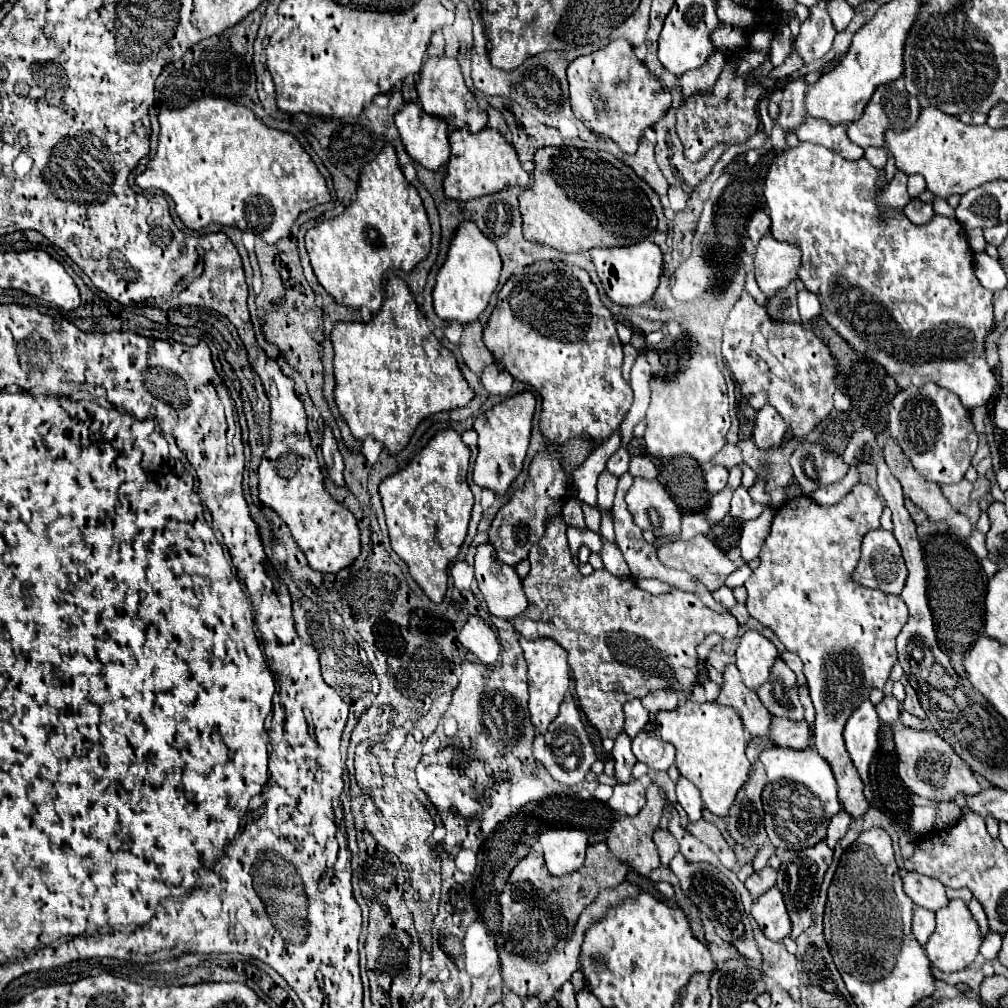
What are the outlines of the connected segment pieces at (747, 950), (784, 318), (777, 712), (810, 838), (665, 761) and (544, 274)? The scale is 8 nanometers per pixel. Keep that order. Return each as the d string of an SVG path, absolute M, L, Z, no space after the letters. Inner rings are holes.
M680 852L676 854L676 858L670 862L670 870L678 876L680 880L680 886L684 890L684 894L696 904L696 908L706 914L714 928L716 928L716 934L732 944L742 956L750 958L752 962L762 962L762 952L752 936L752 926L750 926L750 920L746 918L748 914L744 912L744 906L742 906L742 900L740 900L740 894L738 890L734 888L734 884L714 866L708 866L704 862L688 862Z
M792 282L790 286L776 290L776 294L772 298L768 298L766 312L774 324L788 324L788 322L802 324L800 314L798 314L798 306L796 306L796 294L798 294L798 290Z
M778 656L770 678L766 684L762 684L758 690L758 696L762 704L778 718L802 718L802 704L798 698L798 686L796 686L796 674L786 666L786 662Z
M776 746L762 752L762 764L768 774L768 784L762 794L764 826L772 846L776 850L802 850L822 842L826 834L826 818L832 818L842 810L838 802L838 784L828 760L816 754L816 750L792 750L792 748Z
M642 730L632 740L632 752L646 766L656 768L656 770L668 770L674 764L674 752L676 752L676 748L672 744L664 742L658 732L654 732L654 730Z
M536 262L532 266L528 266L524 272L520 274L514 274L500 290L498 294L498 304L488 320L488 326L484 330L484 344L486 348L494 354L494 358L512 374L514 380L518 382L524 382L524 384L530 384L542 398L542 412L540 412L540 430L544 434L544 438L550 442L550 444L566 444L568 440L572 438L588 438L588 440L594 440L596 446L600 446L604 440L608 440L620 426L620 422L624 420L624 416L628 414L630 406L632 406L632 386L622 378L622 342L618 340L618 334L616 334L616 328L614 328L614 320L612 320L612 314L610 310L600 302L598 298L598 288L592 284L590 276L578 268L578 266L570 266L570 264L564 264L564 262Z

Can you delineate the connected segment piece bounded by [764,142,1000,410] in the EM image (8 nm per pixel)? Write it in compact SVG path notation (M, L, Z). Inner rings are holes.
M800 142L796 148L788 148L776 156L772 162L768 176L764 180L764 198L770 208L770 218L772 218L772 236L776 240L784 240L790 244L798 244L802 250L802 268L800 268L800 280L806 290L814 292L822 304L822 316L828 320L828 324L858 352L866 354L896 380L900 388L908 388L910 384L922 386L926 382L934 382L954 394L960 396L960 402L964 404L966 410L974 410L978 406L988 406L996 400L1000 384L996 374L986 362L986 336L994 330L994 316L992 316L992 292L986 290L976 274L974 274L974 252L968 246L964 228L960 222L954 218L944 218L940 214L934 214L934 218L922 226L910 222L904 214L904 210L882 210L876 202L876 196L880 188L886 188L886 172L884 168L874 168L866 158L860 160L844 160L840 154L812 142Z

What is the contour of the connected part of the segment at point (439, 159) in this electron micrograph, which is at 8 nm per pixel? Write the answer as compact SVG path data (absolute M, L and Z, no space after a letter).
M408 102L394 116L394 122L412 160L428 170L440 170L448 164L448 124L442 118L424 114L422 106Z

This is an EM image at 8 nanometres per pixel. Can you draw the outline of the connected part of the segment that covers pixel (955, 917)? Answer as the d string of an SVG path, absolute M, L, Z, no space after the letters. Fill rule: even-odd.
M950 900L948 906L944 906L942 910L936 912L936 932L932 934L932 938L926 944L926 954L932 962L932 966L950 974L950 972L960 972L960 970L968 968L974 962L974 958L978 956L980 944L982 944L980 926L974 920L972 912L968 910L968 904L962 900Z

